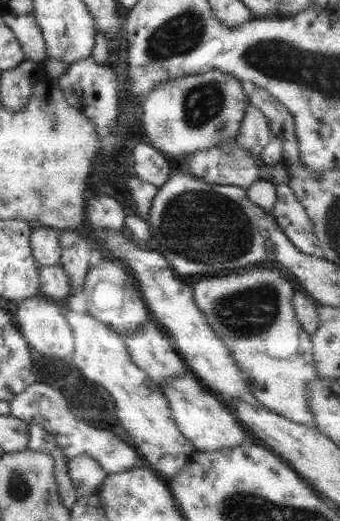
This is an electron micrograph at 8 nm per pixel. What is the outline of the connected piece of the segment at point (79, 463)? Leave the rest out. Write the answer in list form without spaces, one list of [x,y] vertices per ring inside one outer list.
[[[80,454],[68,459],[67,468],[70,478],[78,488],[78,496],[97,492],[98,486],[108,475],[108,472],[105,472],[88,454]]]

